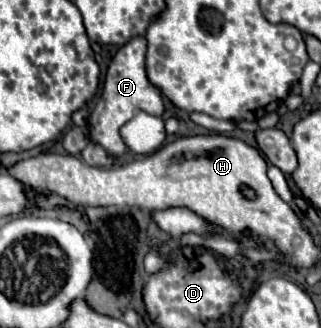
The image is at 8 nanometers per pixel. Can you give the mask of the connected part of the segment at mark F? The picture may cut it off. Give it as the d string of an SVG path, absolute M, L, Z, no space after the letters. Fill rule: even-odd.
M137 36L133 40L129 40L123 48L119 48L119 52L115 54L115 58L111 60L107 74L105 74L105 84L103 84L103 92L88 118L89 136L93 142L101 144L111 156L123 156L125 152L129 152L127 144L121 138L121 126L125 122L129 122L137 110L143 112L151 112L161 116L163 114L163 98L161 98L161 90L157 86L153 86L147 78L147 70L145 70L145 50L147 50L147 40L143 36Z

